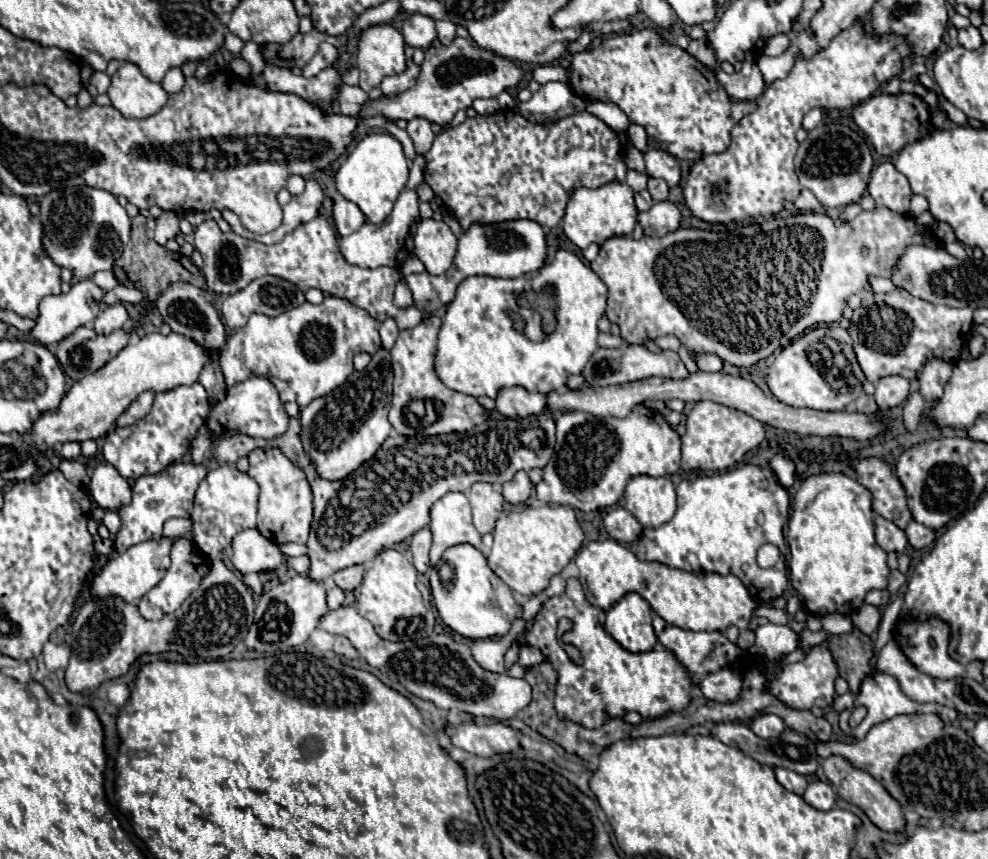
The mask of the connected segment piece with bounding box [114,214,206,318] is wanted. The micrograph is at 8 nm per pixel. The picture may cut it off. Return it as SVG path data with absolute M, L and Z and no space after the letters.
M138 214L136 218L132 218L132 240L124 248L124 254L120 256L120 260L114 264L114 274L116 274L118 282L132 284L136 290L140 290L144 294L144 304L142 304L142 308L144 308L142 316L144 318L148 318L150 310L154 308L154 300L160 296L160 292L164 292L174 282L190 282L198 288L206 288L206 280L204 280L202 272L192 264L192 260L178 254L178 252L170 252L168 248L160 246L154 240L152 230L154 230L154 218L152 216Z

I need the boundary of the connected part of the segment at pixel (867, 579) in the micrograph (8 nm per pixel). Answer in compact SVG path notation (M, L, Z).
M818 474L802 482L794 496L786 541L791 553L788 565L790 581L802 596L808 612L818 616L824 616L826 612L852 614L852 610L862 606L866 592L888 586L890 568L886 566L886 552L878 548L874 540L872 520L872 496L858 480L848 478L846 474Z

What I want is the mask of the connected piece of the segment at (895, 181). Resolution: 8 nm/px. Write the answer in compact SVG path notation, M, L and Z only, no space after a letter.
M882 162L872 170L868 192L878 206L886 206L896 214L908 214L910 208L910 184L892 162Z

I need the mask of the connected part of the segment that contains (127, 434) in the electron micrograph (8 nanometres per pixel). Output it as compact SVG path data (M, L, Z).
M194 382L192 386L178 386L166 392L156 392L152 410L142 420L138 420L138 424L130 424L126 428L116 426L112 432L106 434L102 448L104 458L124 478L136 480L146 474L158 474L166 466L184 458L194 436L198 434L198 428L206 422L208 412L208 394L200 386L200 382Z

